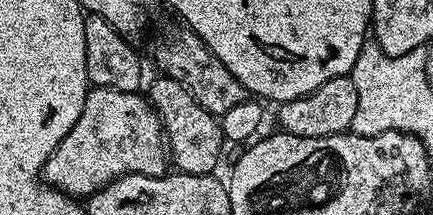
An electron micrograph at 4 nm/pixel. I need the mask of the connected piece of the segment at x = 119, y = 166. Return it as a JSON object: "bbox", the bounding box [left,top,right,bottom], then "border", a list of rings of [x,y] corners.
{"bbox":[42,88,170,199],"border":[[[89,88],[78,123],[46,159],[42,177],[53,189],[87,199],[114,179],[134,175],[163,177],[170,169],[170,154],[160,121],[147,96],[113,89]]]}

